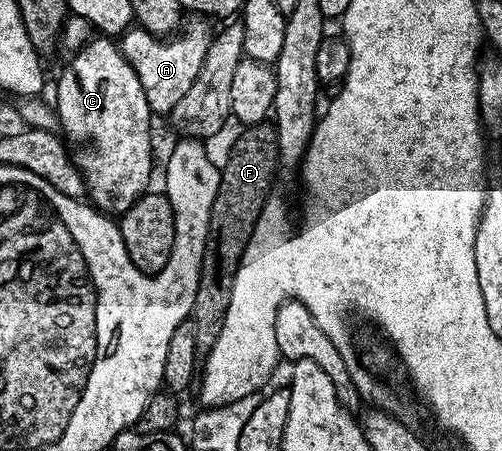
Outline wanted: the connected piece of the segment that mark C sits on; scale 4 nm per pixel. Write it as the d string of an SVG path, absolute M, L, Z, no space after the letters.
M95 36L83 49L70 55L71 63L63 70L59 78L59 87L55 90L54 109L62 133L75 142L88 142L91 150L83 150L77 157L79 173L87 185L86 197L90 205L108 216L121 216L140 198L148 193L151 182L151 121L153 115L149 100L145 100L145 88L137 80L137 72L125 60L122 49L115 46L110 37Z

